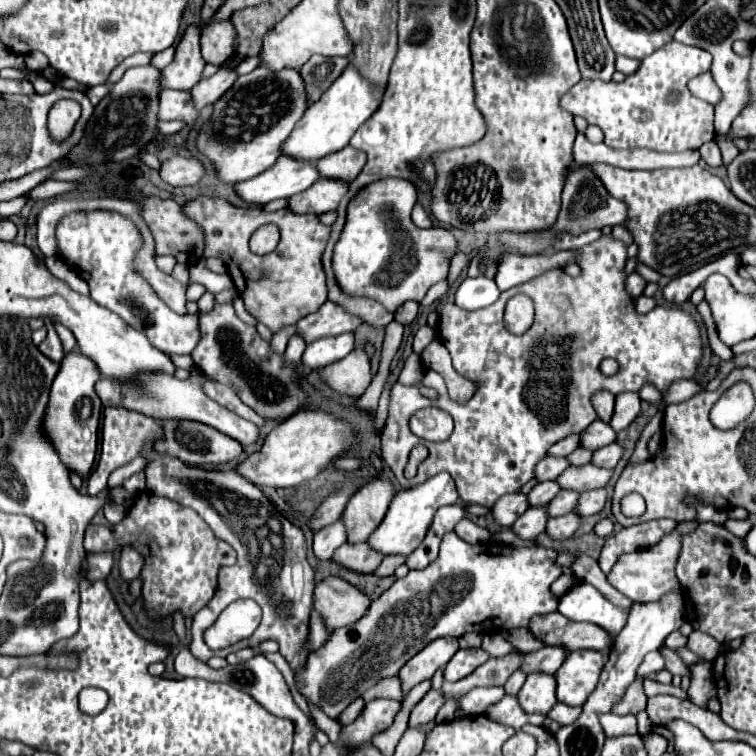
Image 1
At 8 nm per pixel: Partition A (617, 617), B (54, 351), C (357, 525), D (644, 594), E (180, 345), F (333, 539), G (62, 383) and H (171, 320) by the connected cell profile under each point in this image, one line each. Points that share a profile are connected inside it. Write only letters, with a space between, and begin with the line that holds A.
A
B
C
D
E H
F
G

